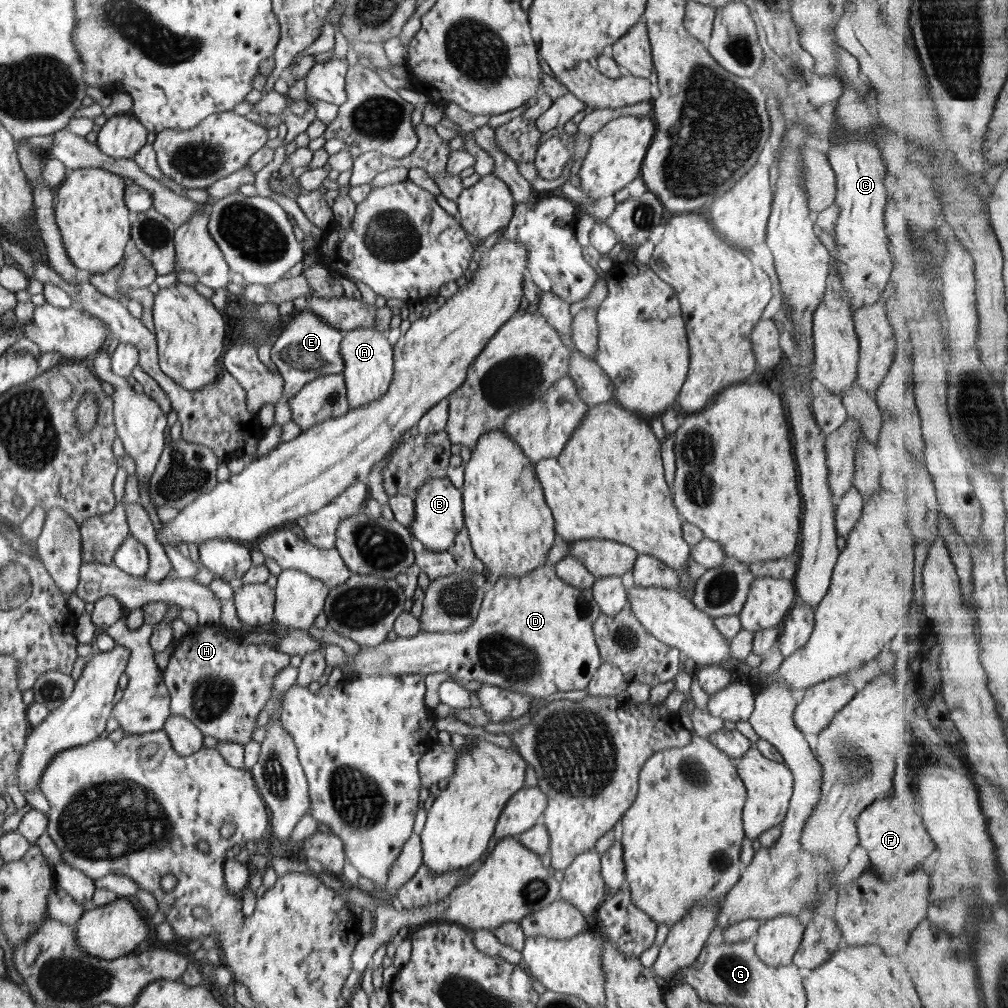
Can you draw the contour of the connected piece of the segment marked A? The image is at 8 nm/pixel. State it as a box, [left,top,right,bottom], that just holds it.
[340,328,394,409]

